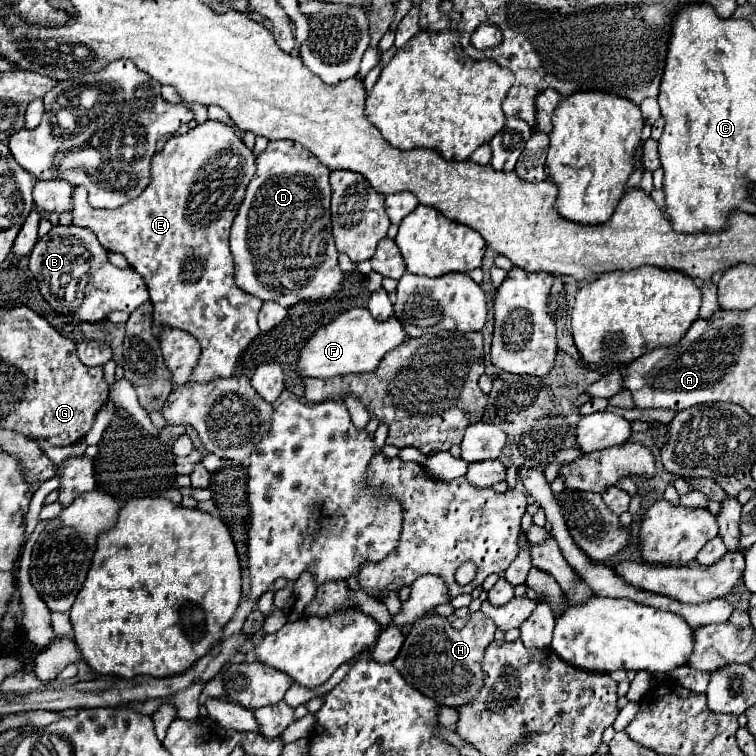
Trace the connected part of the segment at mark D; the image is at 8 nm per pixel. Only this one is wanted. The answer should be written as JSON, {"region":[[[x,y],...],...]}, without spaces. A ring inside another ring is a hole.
{"region":[[[289,139],[269,141],[267,149],[257,157],[257,171],[231,227],[237,285],[263,301],[277,301],[283,307],[303,299],[329,299],[343,279],[331,235],[329,203],[329,169],[301,143]],[[273,261],[281,261],[283,267],[273,267]]]}

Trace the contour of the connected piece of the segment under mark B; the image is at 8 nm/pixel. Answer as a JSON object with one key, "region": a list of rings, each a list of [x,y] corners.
{"region":[[[55,225],[45,237],[41,237],[31,255],[29,269],[39,281],[41,295],[61,315],[75,315],[81,321],[99,321],[111,311],[135,311],[149,301],[149,291],[143,277],[127,269],[117,269],[107,259],[107,249],[97,241],[91,229],[77,225]]]}

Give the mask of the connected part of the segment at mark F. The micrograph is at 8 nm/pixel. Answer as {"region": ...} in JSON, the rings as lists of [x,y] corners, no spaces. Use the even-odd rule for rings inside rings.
{"region":[[[351,309],[339,315],[327,327],[321,327],[303,347],[297,359],[297,371],[303,377],[335,377],[345,373],[367,373],[377,369],[381,359],[401,345],[407,339],[407,333],[397,321],[397,317],[389,317],[389,321],[375,321],[369,309]]]}

